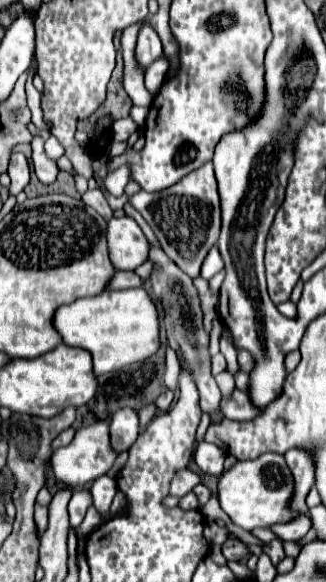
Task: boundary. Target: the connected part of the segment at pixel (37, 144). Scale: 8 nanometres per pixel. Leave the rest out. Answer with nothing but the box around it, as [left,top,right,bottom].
[32,139,58,185]

